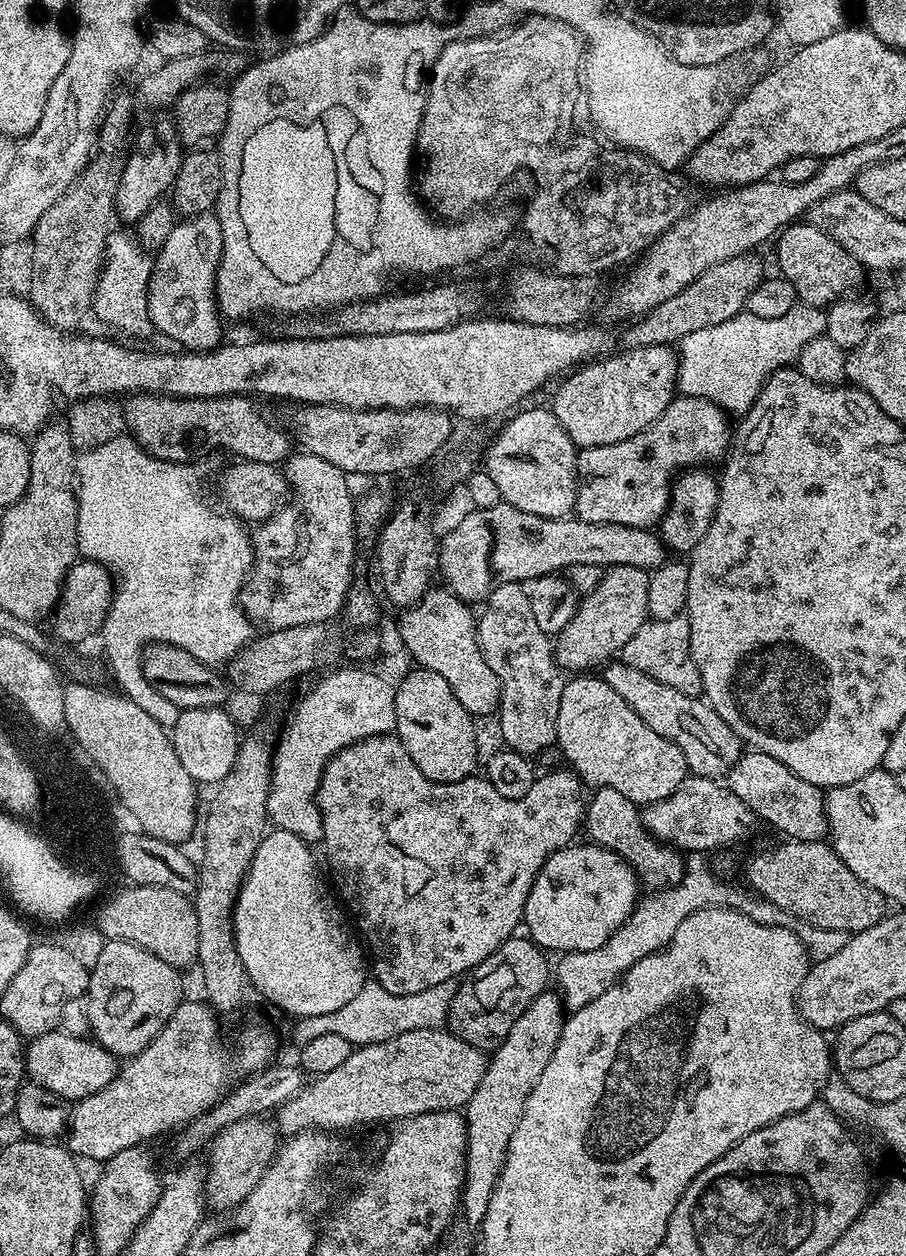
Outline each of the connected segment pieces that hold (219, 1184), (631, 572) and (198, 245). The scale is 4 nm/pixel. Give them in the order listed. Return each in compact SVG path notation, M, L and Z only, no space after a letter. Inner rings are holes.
M247 1116L234 1122L234 1126L226 1126L214 1137L207 1149L208 1164L204 1178L204 1199L209 1209L217 1208L217 1213L227 1213L241 1204L254 1186L258 1186L278 1151L276 1136L278 1129L271 1119Z
M614 566L605 571L604 577L598 582L593 592L587 593L579 601L573 620L558 633L554 640L556 663L568 674L584 674L589 670L599 669L613 658L623 653L626 642L649 619L646 606L646 590L648 589L649 573L638 566Z
M215 211L181 219L155 253L148 284L148 317L156 332L177 340L181 349L211 352L225 339L225 325L216 305L216 275L223 253L222 226Z

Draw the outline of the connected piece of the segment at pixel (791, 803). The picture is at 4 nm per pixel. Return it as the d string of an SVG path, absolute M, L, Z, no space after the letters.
M748 750L741 755L738 762L729 770L726 787L755 814L757 821L769 824L781 832L781 837L792 840L824 840L828 836L828 815L824 805L825 793L818 786L798 778L794 770L782 766L778 758Z

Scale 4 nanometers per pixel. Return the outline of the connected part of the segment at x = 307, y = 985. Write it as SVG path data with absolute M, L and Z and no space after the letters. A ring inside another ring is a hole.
M273 827L265 831L232 907L232 933L248 980L259 995L261 992L270 1003L289 1012L292 1018L331 1014L346 1006L346 1002L350 1002L350 998L362 990L366 979L365 949L345 909L330 891L325 873L321 865L320 868L316 865L312 851L306 841L298 838L298 834L290 834L290 830Z

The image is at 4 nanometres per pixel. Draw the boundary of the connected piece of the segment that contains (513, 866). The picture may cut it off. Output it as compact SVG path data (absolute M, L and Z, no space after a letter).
M395 734L371 736L354 742L338 754L331 756L328 759L328 765L324 767L324 773L316 791L316 804L320 808L322 818L322 834L324 835L322 847L324 847L324 856L328 859L326 872L334 888L334 883L336 883L335 891L343 907L350 913L366 945L366 952L370 957L371 975L382 987L390 990L390 994L418 994L422 990L430 990L430 986L438 986L438 982L456 980L471 973L472 969L479 966L483 960L490 958L490 954L494 954L494 950L498 950L498 946L502 946L504 941L515 933L512 931L516 927L518 929L521 927L530 886L534 886L534 878L538 870L542 870L546 858L569 847L577 839L576 831L581 831L586 804L583 799L580 801L582 781L571 768L561 766L557 772L548 772L545 776L544 773L537 775L536 784L530 786L530 794L526 794L520 800L502 798L502 794L498 794L498 790L490 786L487 778L480 777L479 780L478 776L473 774L467 776L465 780L449 784L434 782L426 778L426 774L422 774L422 770L414 766L414 758L406 754L406 746L402 746L400 737Z

